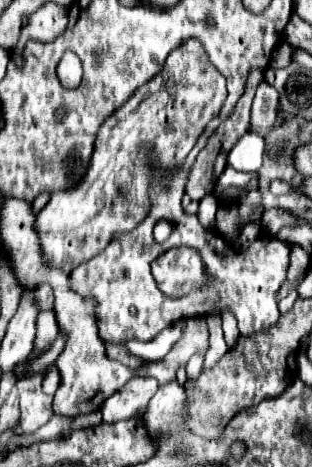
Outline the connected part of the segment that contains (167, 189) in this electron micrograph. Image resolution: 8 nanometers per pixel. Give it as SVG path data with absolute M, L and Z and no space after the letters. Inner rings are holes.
M204 131L204 135L198 138L190 155L186 157L183 166L176 173L167 175L168 179L164 171L158 169L158 164L153 163L154 179L148 190L152 209L148 217L142 221L142 225L128 235L114 237L110 245L102 251L102 255L96 255L88 263L78 265L70 273L70 287L76 293L96 297L98 301L98 329L104 343L120 345L130 339L150 341L172 321L200 315L222 315L222 311L230 311L238 319L238 329L242 331L242 335L262 333L262 329L270 329L270 325L278 321L280 313L276 305L276 291L280 289L280 283L286 277L288 243L272 235L262 235L256 237L246 251L234 249L232 245L228 251L228 243L224 237L220 237L212 229L202 227L196 215L186 215L182 209L188 173L194 165L196 153L206 145L206 139L208 135ZM162 217L174 219L176 229L164 243L156 243L152 237L152 227ZM180 245L202 249L204 265L214 275L214 279L204 289L190 293L184 299L170 299L158 289L150 271L150 263L168 247Z

